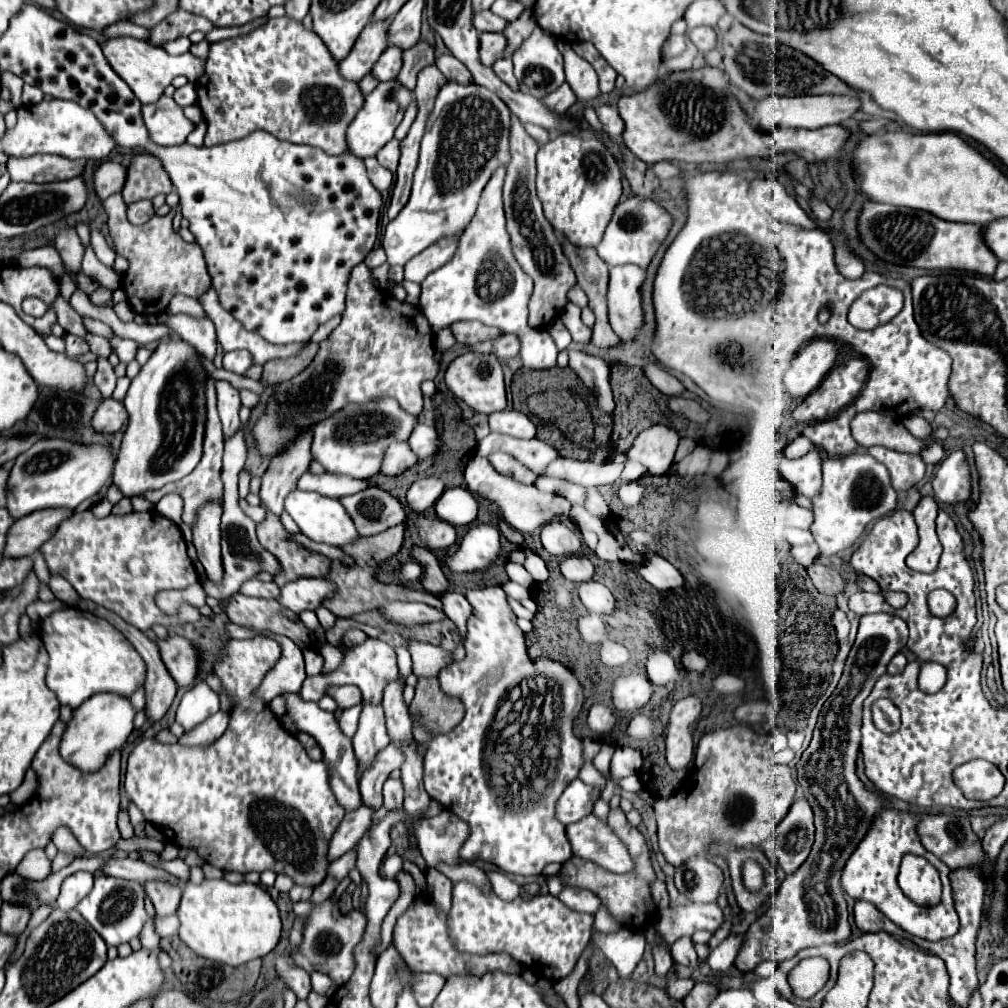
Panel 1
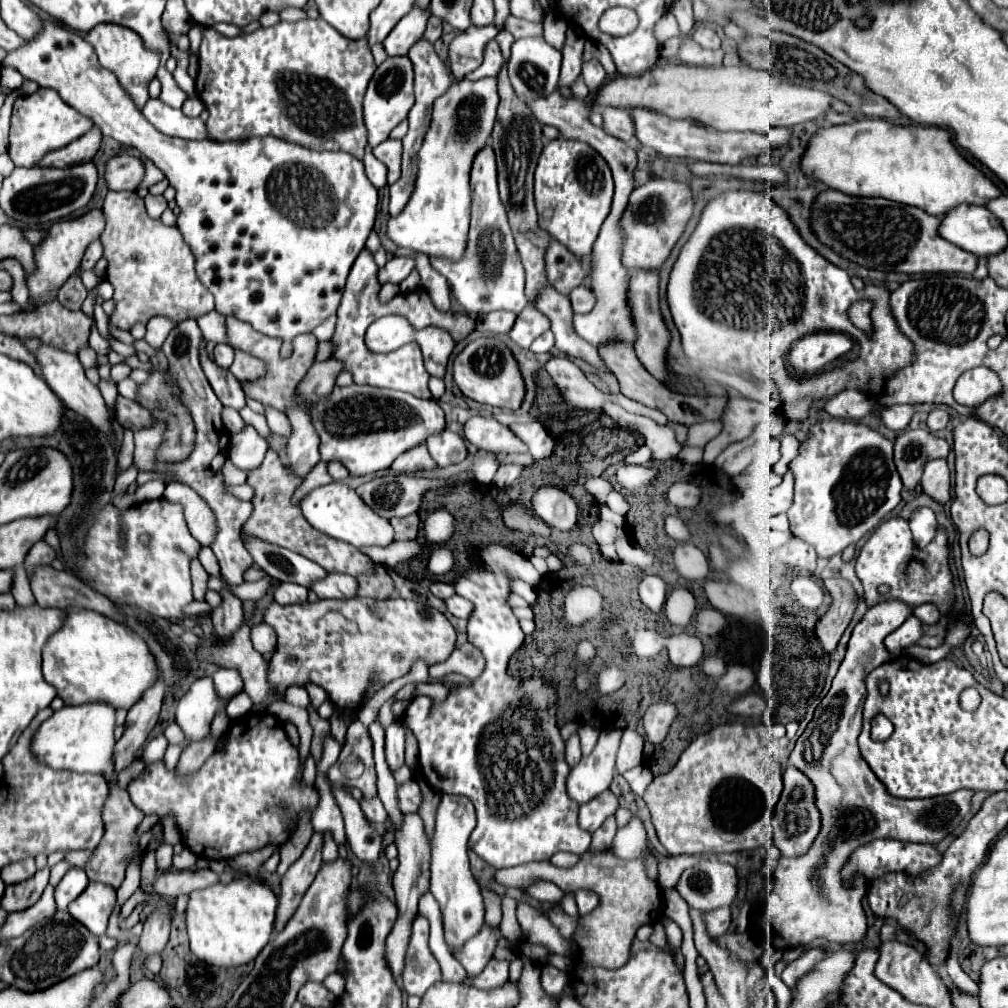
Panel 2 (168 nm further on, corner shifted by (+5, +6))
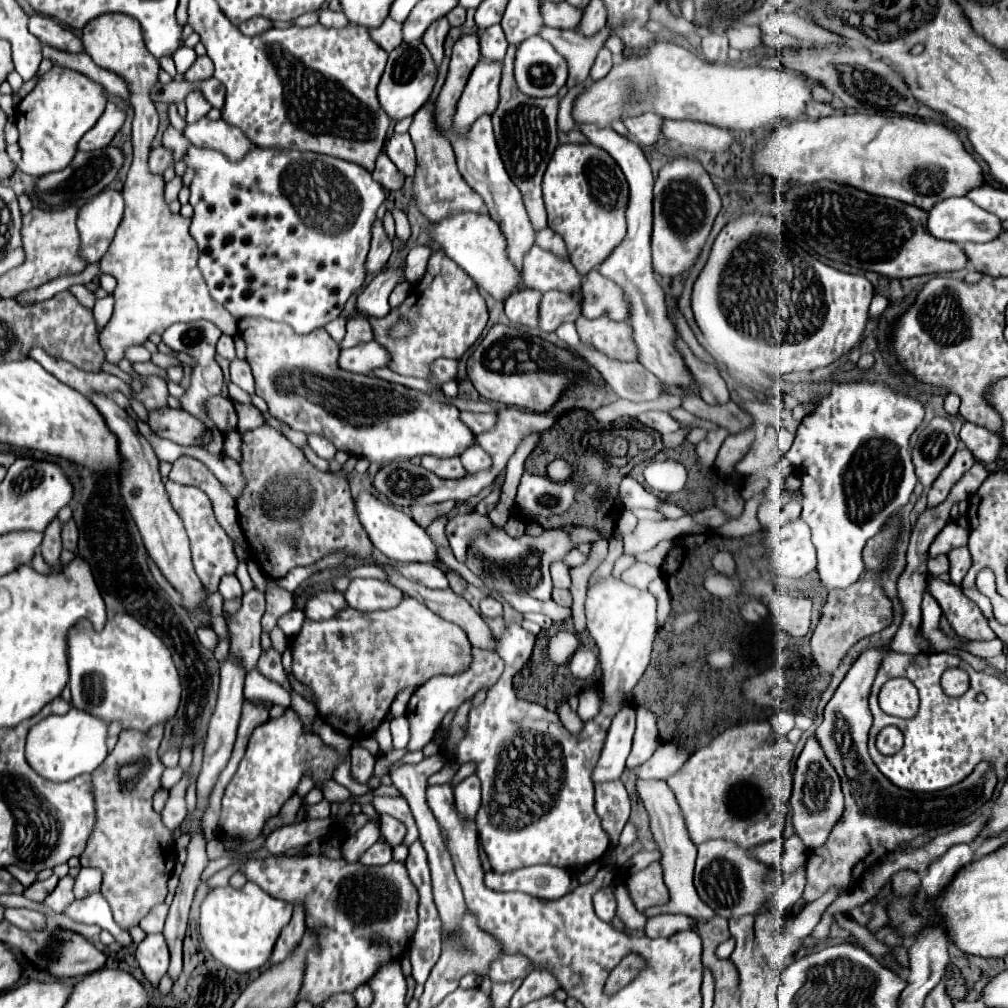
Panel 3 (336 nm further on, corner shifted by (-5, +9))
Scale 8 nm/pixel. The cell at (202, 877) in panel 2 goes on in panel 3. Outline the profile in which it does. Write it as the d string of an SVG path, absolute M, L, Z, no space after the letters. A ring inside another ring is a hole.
M315 854L291 858L269 856L265 860L245 862L241 872L269 896L287 900L293 906L303 904L305 926L311 924L323 930L323 938L319 938L319 954L311 954L311 958L307 958L307 978L303 978L303 990L299 990L299 998L313 1006L323 1006L331 994L355 992L357 986L367 984L373 978L383 962L401 960L401 956L409 950L417 926L419 894L405 870L405 864L401 862L391 860L385 866L365 866L361 862L349 864L345 860L329 860Z

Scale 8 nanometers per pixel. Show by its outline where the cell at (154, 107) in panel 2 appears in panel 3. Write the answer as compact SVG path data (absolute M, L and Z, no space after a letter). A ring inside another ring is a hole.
M201 118L195 124L187 124L183 134L193 146L221 152L229 160L245 158L245 154L255 148L255 144L247 142L247 136L237 126L223 122L223 118L217 122Z

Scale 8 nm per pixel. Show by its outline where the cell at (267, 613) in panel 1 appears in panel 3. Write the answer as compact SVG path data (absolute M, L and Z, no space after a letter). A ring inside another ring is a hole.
M405 596L401 604L391 610L377 610L365 614L347 608L339 616L325 622L313 622L307 618L301 632L295 636L291 670L301 684L311 688L311 704L329 726L349 738L367 738L367 734L373 734L377 726L385 720L391 702L401 690L417 688L439 674L461 674L469 668L469 664L471 644L465 632L453 622L447 622L435 612L431 612L415 598Z

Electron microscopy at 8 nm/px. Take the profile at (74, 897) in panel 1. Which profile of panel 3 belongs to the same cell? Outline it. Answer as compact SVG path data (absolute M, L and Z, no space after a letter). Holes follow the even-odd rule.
M81 868L81 872L75 878L75 898L85 898L89 894L99 892L101 878L103 874L99 868Z

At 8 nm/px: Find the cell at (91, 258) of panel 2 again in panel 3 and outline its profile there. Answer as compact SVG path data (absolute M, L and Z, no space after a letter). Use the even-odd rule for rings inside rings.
M73 285L69 290L83 306L93 309L96 297L84 285Z

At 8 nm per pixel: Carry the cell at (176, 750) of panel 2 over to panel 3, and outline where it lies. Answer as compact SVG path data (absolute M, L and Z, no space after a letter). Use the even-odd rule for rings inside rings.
M177 766L177 768L167 768L165 772L163 772L163 776L161 776L161 786L165 788L165 790L171 790L179 780L181 780L181 768Z

